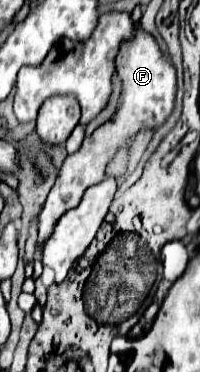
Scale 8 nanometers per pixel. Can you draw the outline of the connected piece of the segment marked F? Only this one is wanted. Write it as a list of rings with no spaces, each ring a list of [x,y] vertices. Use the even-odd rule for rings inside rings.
[[[135,25],[135,33],[129,41],[125,41],[115,58],[116,74],[121,79],[121,95],[119,105],[113,115],[113,119],[99,125],[89,137],[85,137],[81,149],[73,155],[67,155],[67,159],[61,165],[59,177],[39,213],[39,249],[41,243],[49,237],[55,221],[61,217],[65,209],[73,209],[83,193],[105,179],[105,169],[111,163],[111,159],[117,155],[117,151],[137,137],[145,129],[159,129],[167,117],[171,115],[175,107],[175,95],[177,95],[177,71],[171,63],[171,57],[167,51],[161,51],[157,39],[147,33],[141,25]]]

